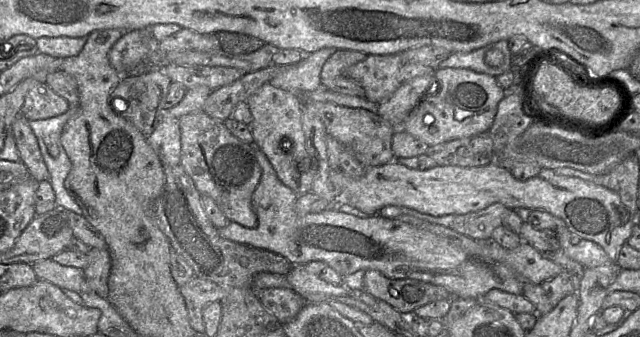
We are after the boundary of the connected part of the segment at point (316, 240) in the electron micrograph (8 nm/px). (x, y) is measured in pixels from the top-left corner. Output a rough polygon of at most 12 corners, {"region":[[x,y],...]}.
{"region":[[256,147],[257,225],[227,240],[482,299],[564,271],[527,242],[475,259],[447,238],[378,214],[300,216],[298,195]]}

